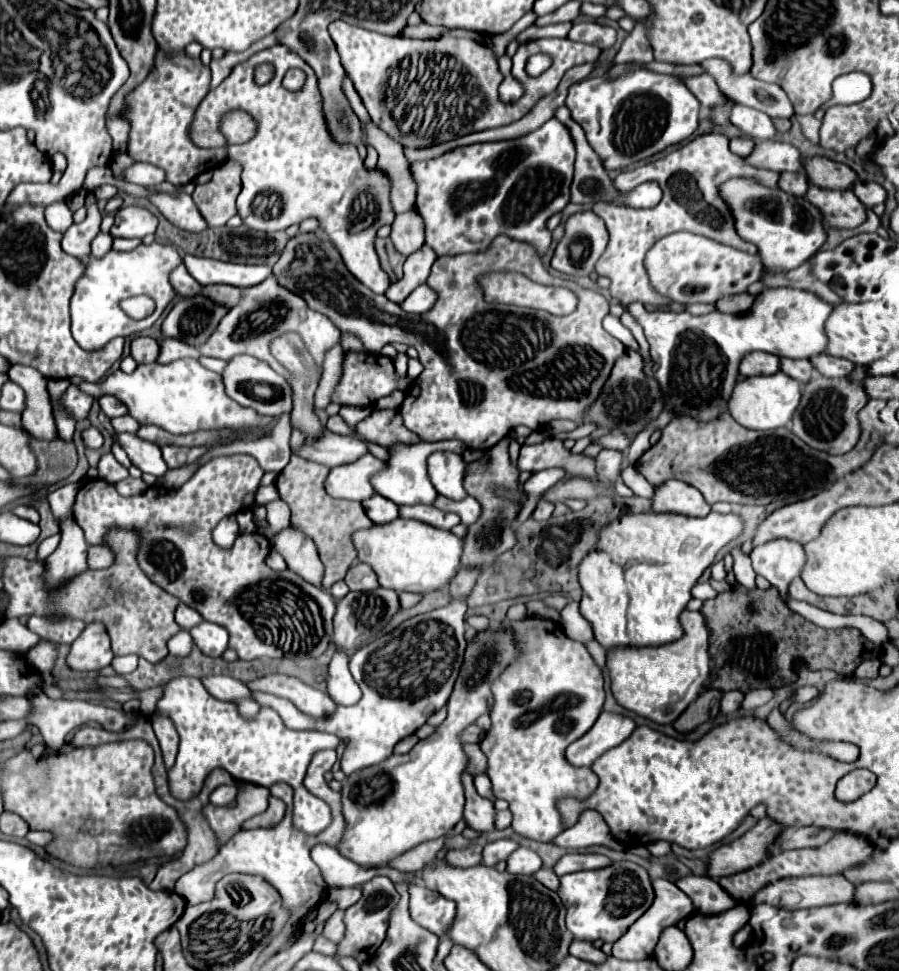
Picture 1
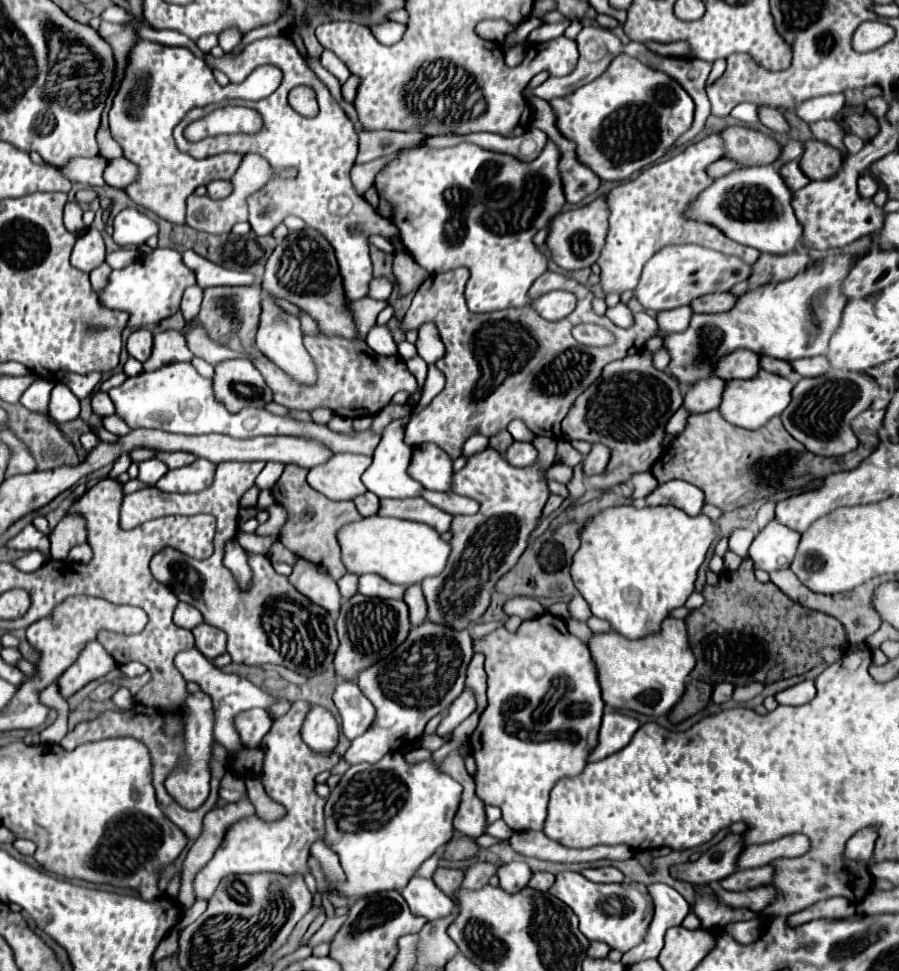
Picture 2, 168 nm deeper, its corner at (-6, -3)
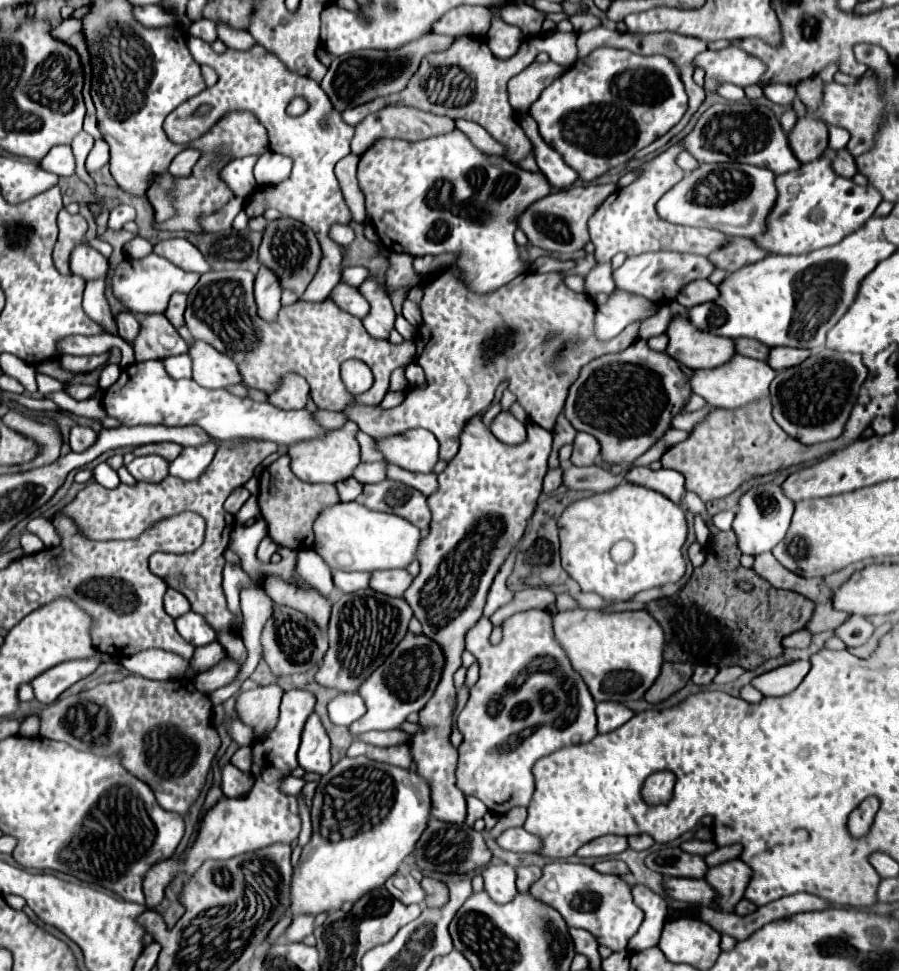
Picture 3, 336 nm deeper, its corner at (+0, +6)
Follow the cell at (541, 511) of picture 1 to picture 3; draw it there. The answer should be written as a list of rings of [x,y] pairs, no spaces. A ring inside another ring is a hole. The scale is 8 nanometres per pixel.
[[[562,467],[548,469],[548,473],[544,477],[544,493],[556,491],[560,485],[562,485]]]

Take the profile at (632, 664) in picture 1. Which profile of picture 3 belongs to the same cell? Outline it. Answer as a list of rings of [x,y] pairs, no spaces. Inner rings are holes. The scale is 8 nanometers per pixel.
[[[580,607],[558,611],[554,615],[554,637],[566,649],[572,669],[582,675],[596,703],[642,699],[662,667],[664,633],[648,611],[618,613]]]

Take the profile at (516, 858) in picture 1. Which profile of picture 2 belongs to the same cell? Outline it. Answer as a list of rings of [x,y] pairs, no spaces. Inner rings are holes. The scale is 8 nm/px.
[[[508,862],[508,864],[500,866],[498,878],[500,878],[500,886],[506,892],[516,892],[530,882],[532,870],[526,862]]]

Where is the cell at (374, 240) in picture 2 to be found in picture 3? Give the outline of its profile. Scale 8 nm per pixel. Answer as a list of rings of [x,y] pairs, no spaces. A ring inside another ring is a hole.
[[[332,225],[330,239],[334,239],[340,245],[350,245],[354,241],[354,231],[350,229],[350,225]]]

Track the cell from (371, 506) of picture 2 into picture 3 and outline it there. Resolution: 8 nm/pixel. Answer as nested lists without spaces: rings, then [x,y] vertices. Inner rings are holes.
[[[346,479],[346,481],[338,481],[336,485],[340,501],[354,501],[360,493],[362,493],[362,485],[356,479]]]

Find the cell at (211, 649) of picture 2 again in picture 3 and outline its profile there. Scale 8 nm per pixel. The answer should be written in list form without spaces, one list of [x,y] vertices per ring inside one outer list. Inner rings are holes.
[[[190,611],[188,615],[178,617],[176,619],[176,629],[194,647],[208,645],[208,643],[216,641],[216,631],[206,623],[206,619],[202,615],[198,615],[194,611]]]

